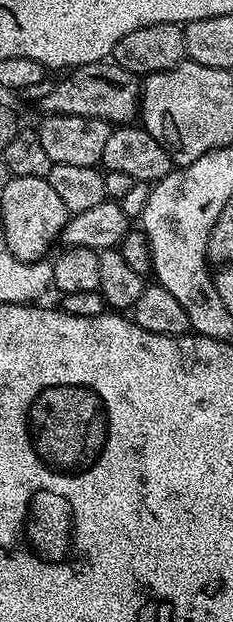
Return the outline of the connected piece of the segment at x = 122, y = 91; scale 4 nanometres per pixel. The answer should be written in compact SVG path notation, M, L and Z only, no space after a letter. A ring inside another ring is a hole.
M116 63L80 65L77 69L68 70L62 77L65 78L58 85L54 84L48 95L40 98L39 105L41 105L42 114L79 115L103 119L110 123L129 123L138 116L138 78Z

